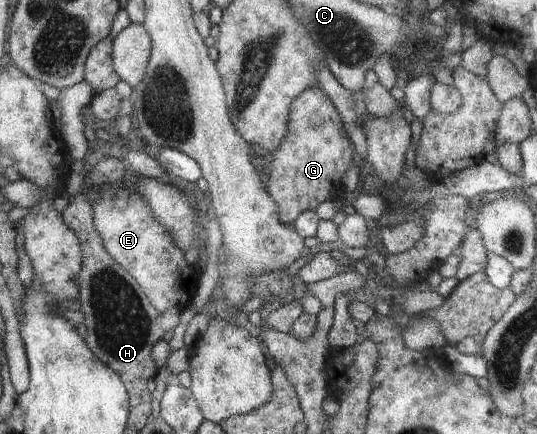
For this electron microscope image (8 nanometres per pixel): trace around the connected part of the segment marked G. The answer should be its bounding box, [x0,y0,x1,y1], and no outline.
[265,88,353,225]

